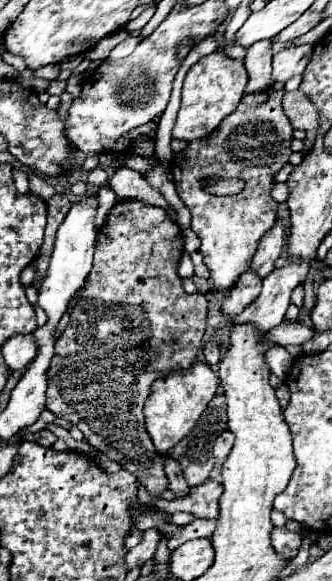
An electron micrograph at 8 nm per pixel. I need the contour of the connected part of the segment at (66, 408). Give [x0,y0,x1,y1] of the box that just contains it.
[46,199,206,497]

